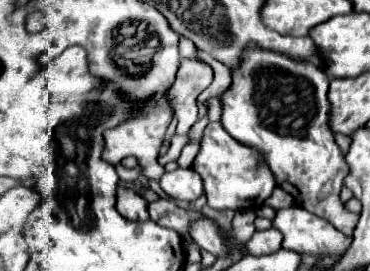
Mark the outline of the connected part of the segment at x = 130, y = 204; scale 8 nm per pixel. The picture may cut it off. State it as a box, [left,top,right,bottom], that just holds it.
[116,189,150,221]

